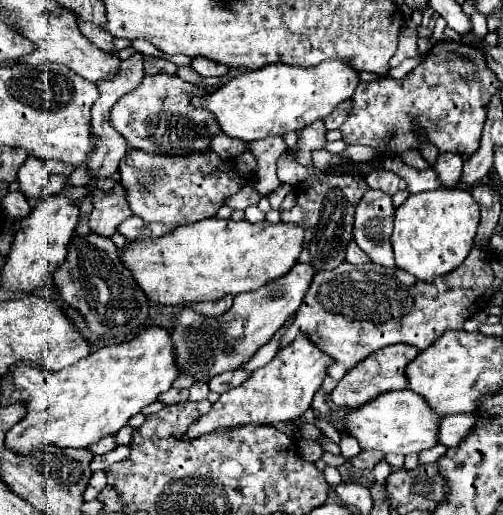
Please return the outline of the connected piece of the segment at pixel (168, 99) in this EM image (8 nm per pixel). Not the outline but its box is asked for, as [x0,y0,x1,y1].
[110,75,220,157]

